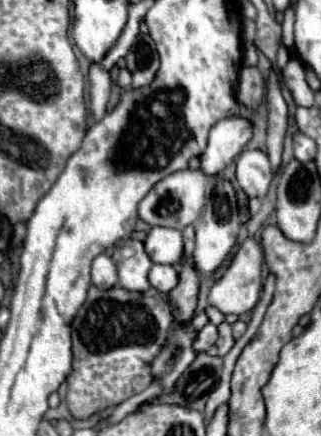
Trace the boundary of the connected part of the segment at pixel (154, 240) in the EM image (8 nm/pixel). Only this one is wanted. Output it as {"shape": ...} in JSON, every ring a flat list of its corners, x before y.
{"shape":[[152,227,144,241,144,249,152,263,174,265,182,259,182,233,176,229]]}

